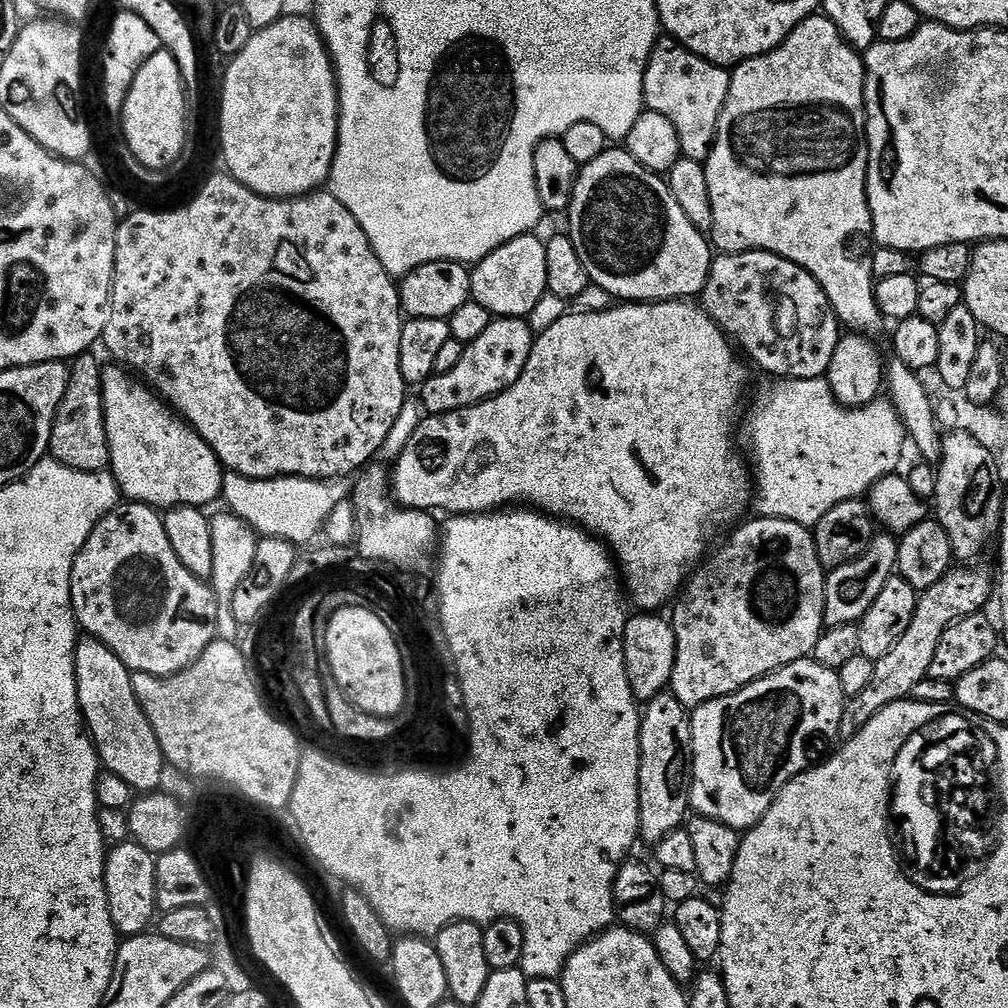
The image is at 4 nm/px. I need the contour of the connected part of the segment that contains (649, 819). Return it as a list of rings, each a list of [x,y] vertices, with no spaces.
[[[674,695],[656,696],[653,700],[647,701],[640,717],[640,836],[648,839],[650,845],[658,845],[689,819],[692,807],[693,774],[694,746],[689,709],[684,708],[682,702],[678,702],[678,698]]]

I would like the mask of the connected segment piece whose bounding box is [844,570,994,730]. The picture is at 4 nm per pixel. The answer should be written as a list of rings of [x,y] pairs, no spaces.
[[[949,571],[933,588],[925,588],[919,593],[916,601],[914,622],[910,630],[902,638],[898,638],[896,645],[882,659],[874,663],[874,678],[862,694],[851,697],[844,709],[844,728],[859,730],[863,728],[874,714],[878,714],[887,704],[911,697],[914,686],[918,682],[929,679],[934,662],[934,654],[938,654],[938,642],[942,642],[942,634],[952,624],[964,620],[967,616],[974,616],[985,611],[988,599],[993,599],[994,584],[987,580],[980,572]]]

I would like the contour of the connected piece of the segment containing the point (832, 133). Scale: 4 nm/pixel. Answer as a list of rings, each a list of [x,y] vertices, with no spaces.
[[[813,14],[809,16],[808,19],[803,20],[773,52],[767,52],[761,56],[743,60],[741,64],[737,64],[731,69],[730,75],[732,81],[730,82],[730,90],[726,98],[726,106],[722,106],[722,114],[720,115],[718,130],[716,131],[716,141],[712,143],[712,153],[710,153],[704,164],[704,169],[706,170],[706,186],[710,186],[710,206],[714,206],[714,226],[710,233],[710,240],[714,245],[715,251],[720,254],[727,254],[729,252],[773,252],[775,256],[786,258],[790,262],[794,262],[798,266],[805,268],[808,273],[818,281],[826,294],[826,298],[830,302],[830,306],[836,311],[836,319],[840,321],[845,329],[851,330],[856,334],[872,334],[870,332],[878,331],[880,323],[882,323],[882,317],[880,314],[880,307],[876,301],[877,281],[872,274],[872,257],[867,251],[864,253],[862,245],[848,244],[848,240],[854,239],[855,236],[860,236],[863,232],[868,234],[872,231],[872,215],[870,214],[870,206],[868,205],[868,110],[864,106],[864,78],[866,73],[864,70],[863,55],[845,40],[844,36],[838,30],[838,26],[834,26],[832,20],[828,19],[828,17],[823,14]]]

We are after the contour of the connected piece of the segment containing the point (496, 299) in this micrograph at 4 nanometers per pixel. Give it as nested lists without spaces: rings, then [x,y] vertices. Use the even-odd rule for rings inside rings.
[[[536,234],[519,236],[482,258],[471,269],[471,299],[478,301],[496,318],[527,318],[548,292],[546,243]]]

